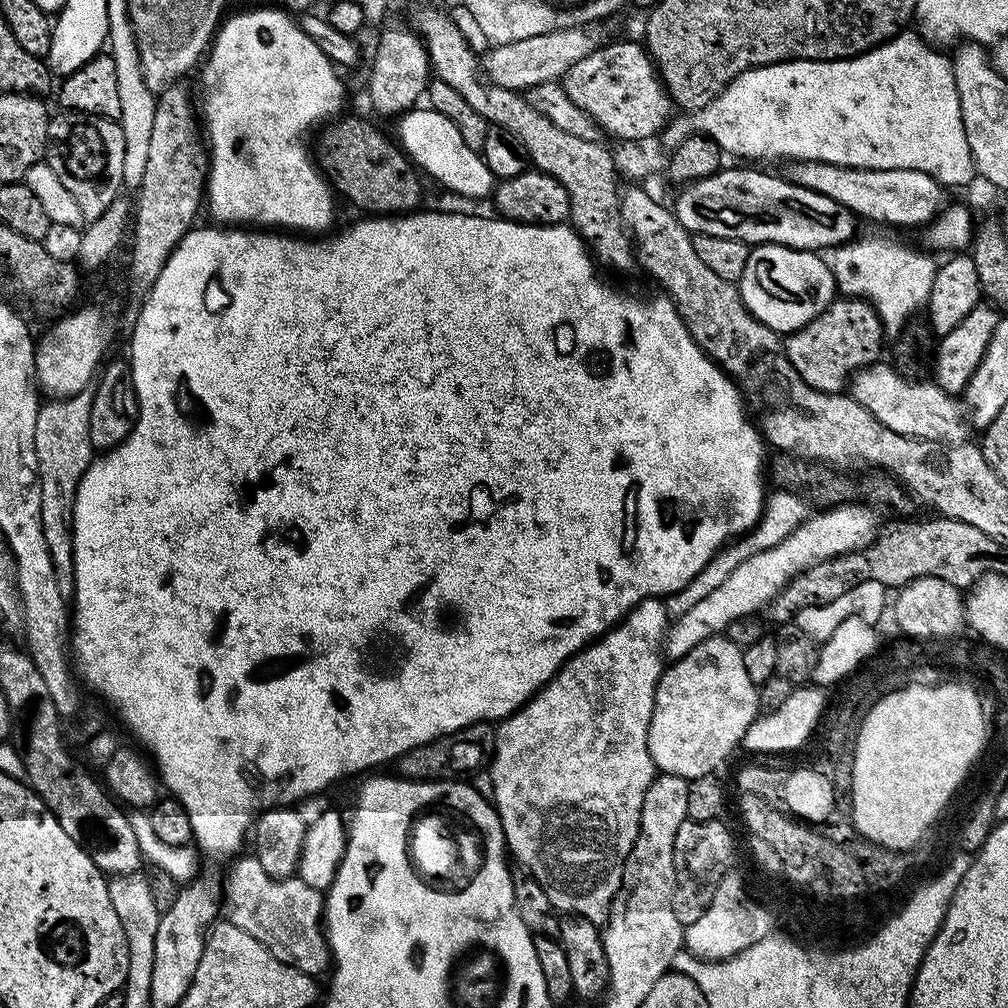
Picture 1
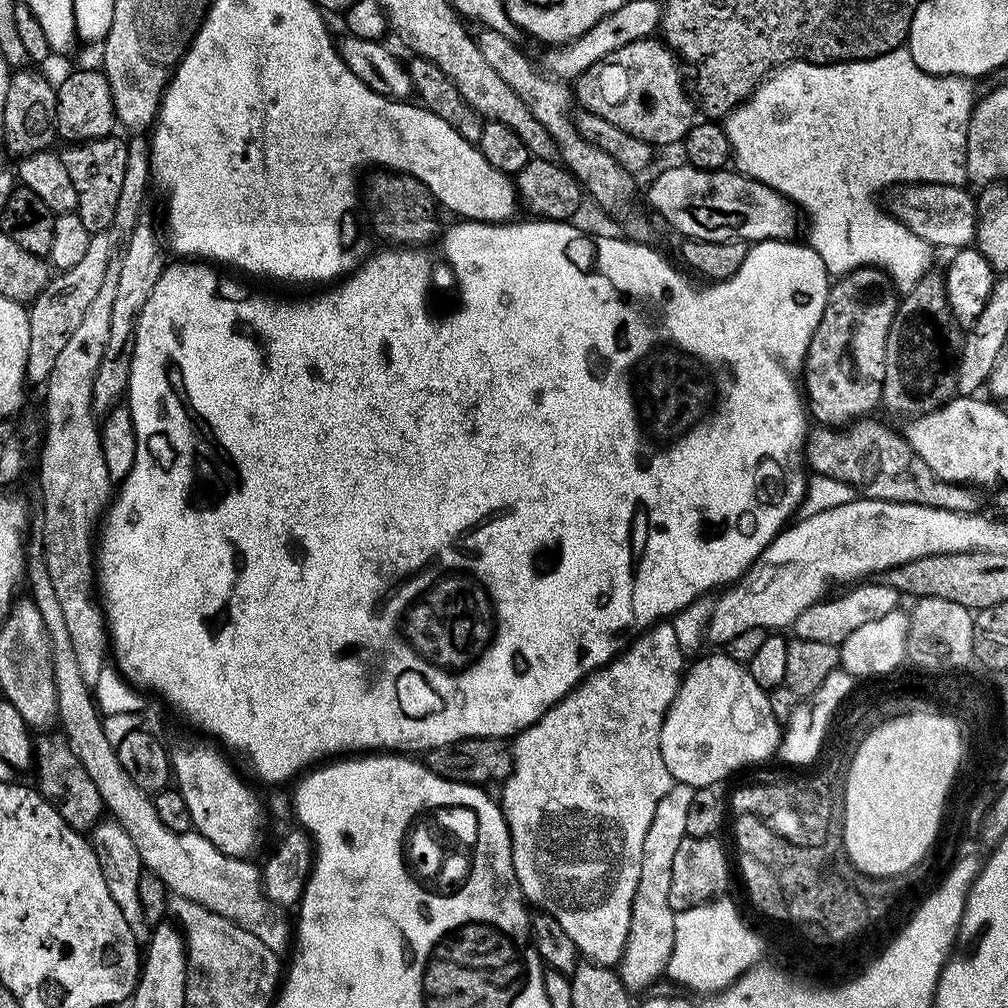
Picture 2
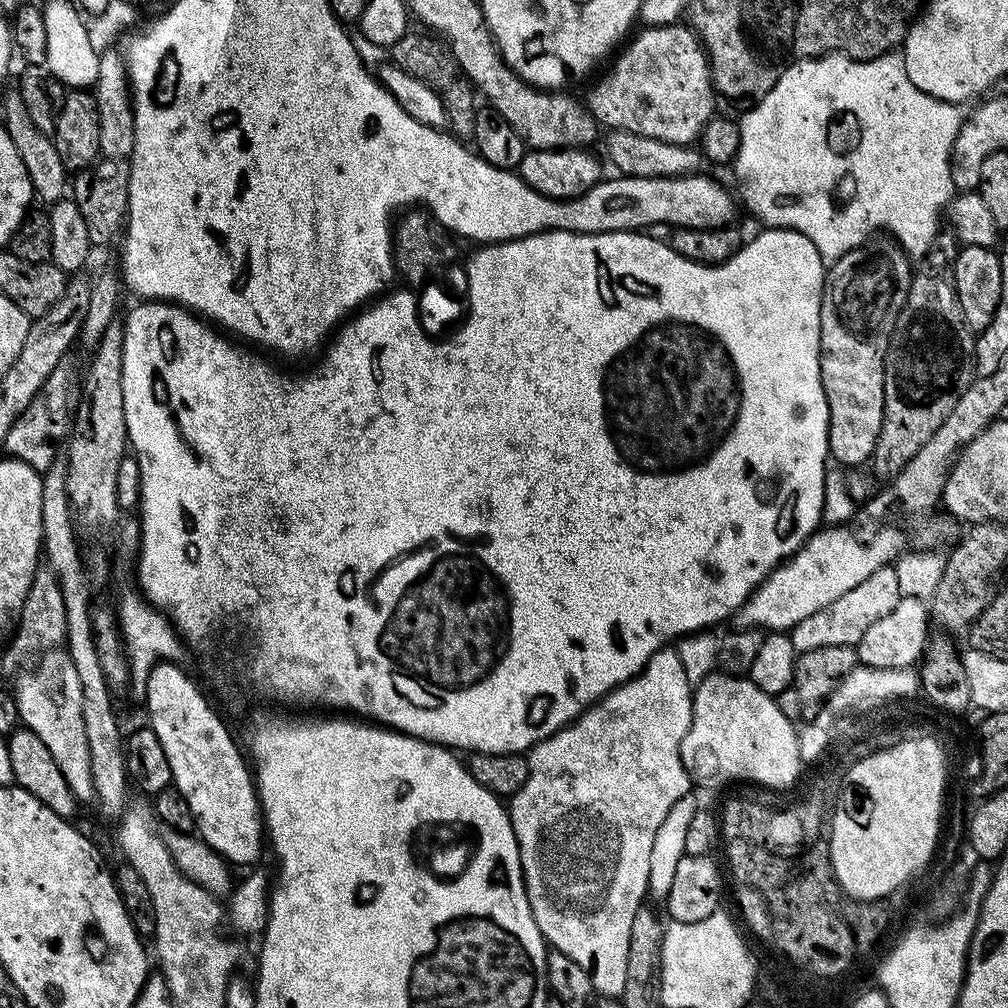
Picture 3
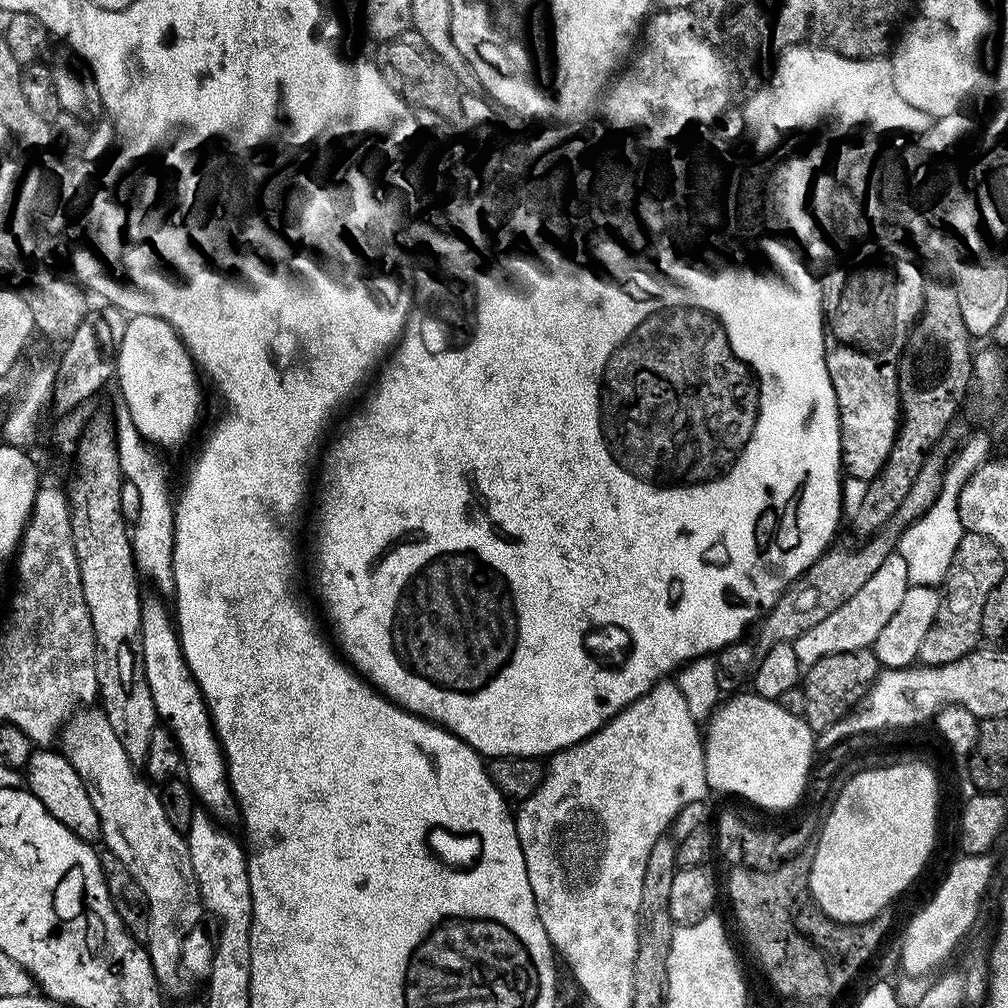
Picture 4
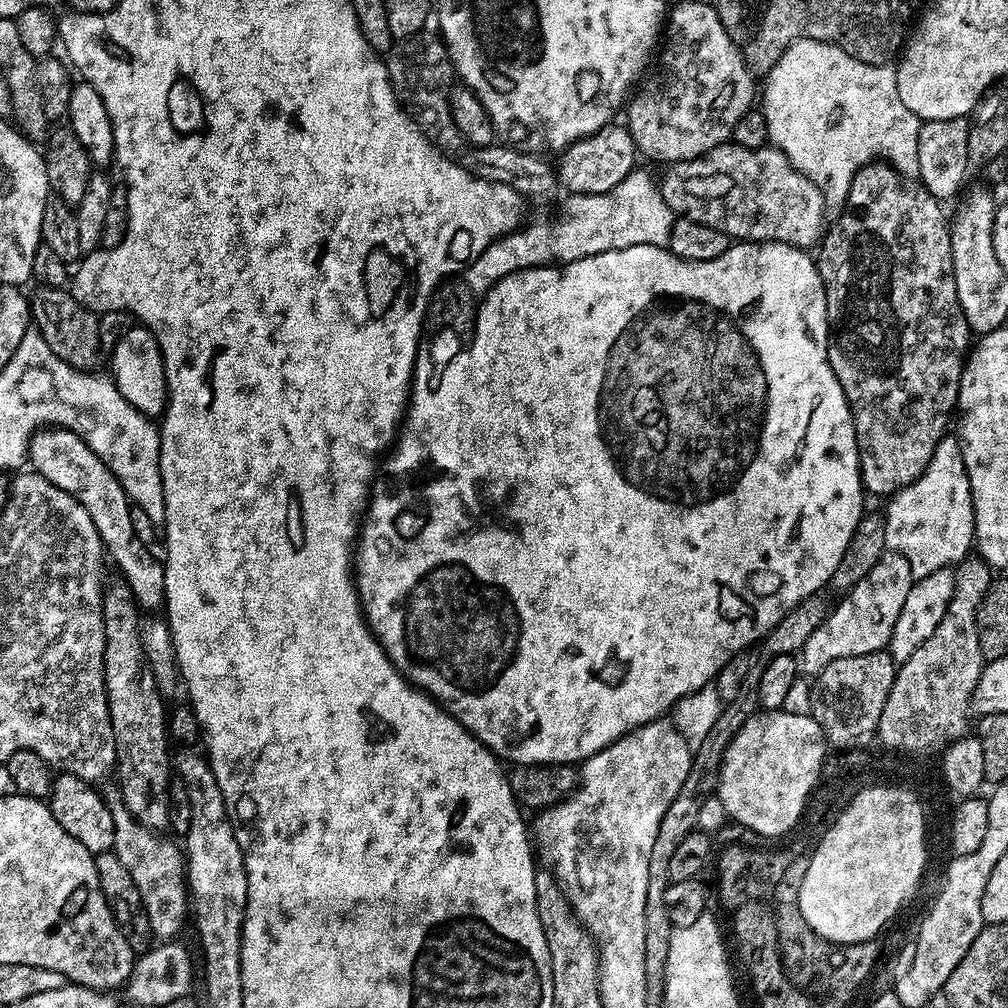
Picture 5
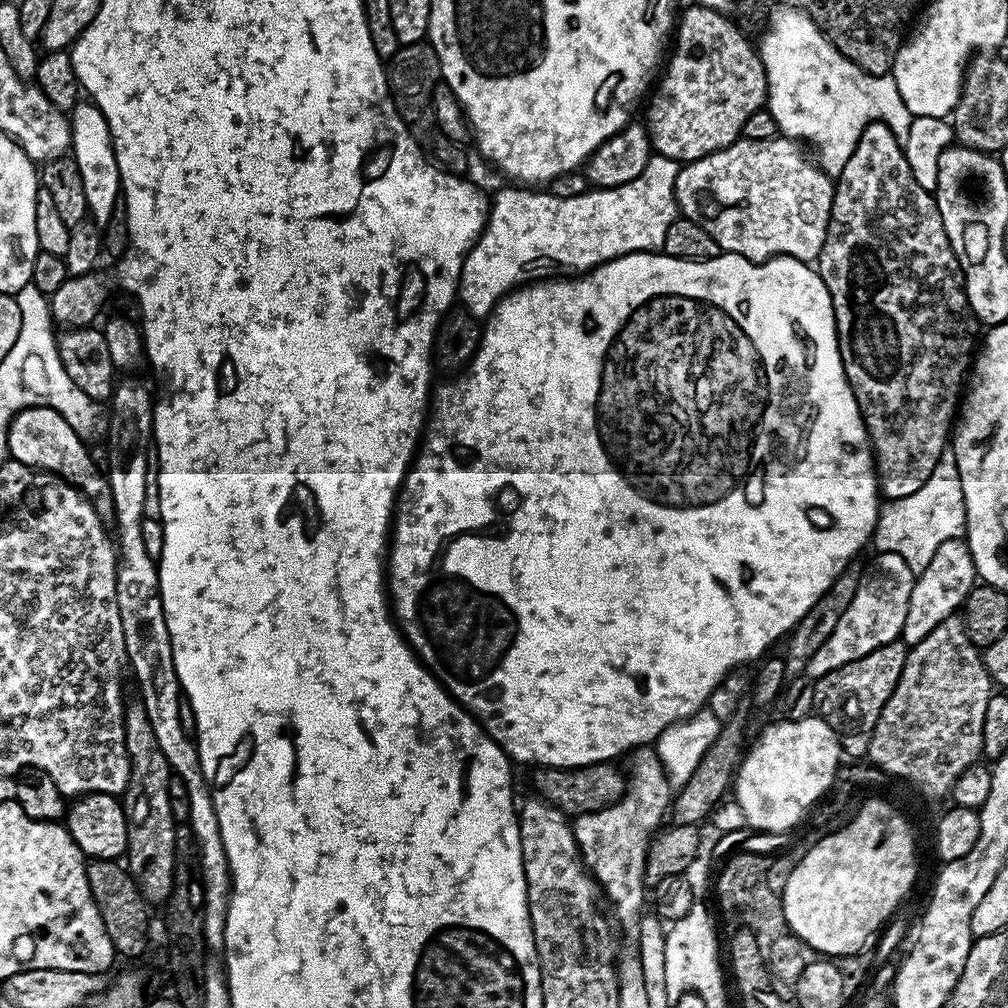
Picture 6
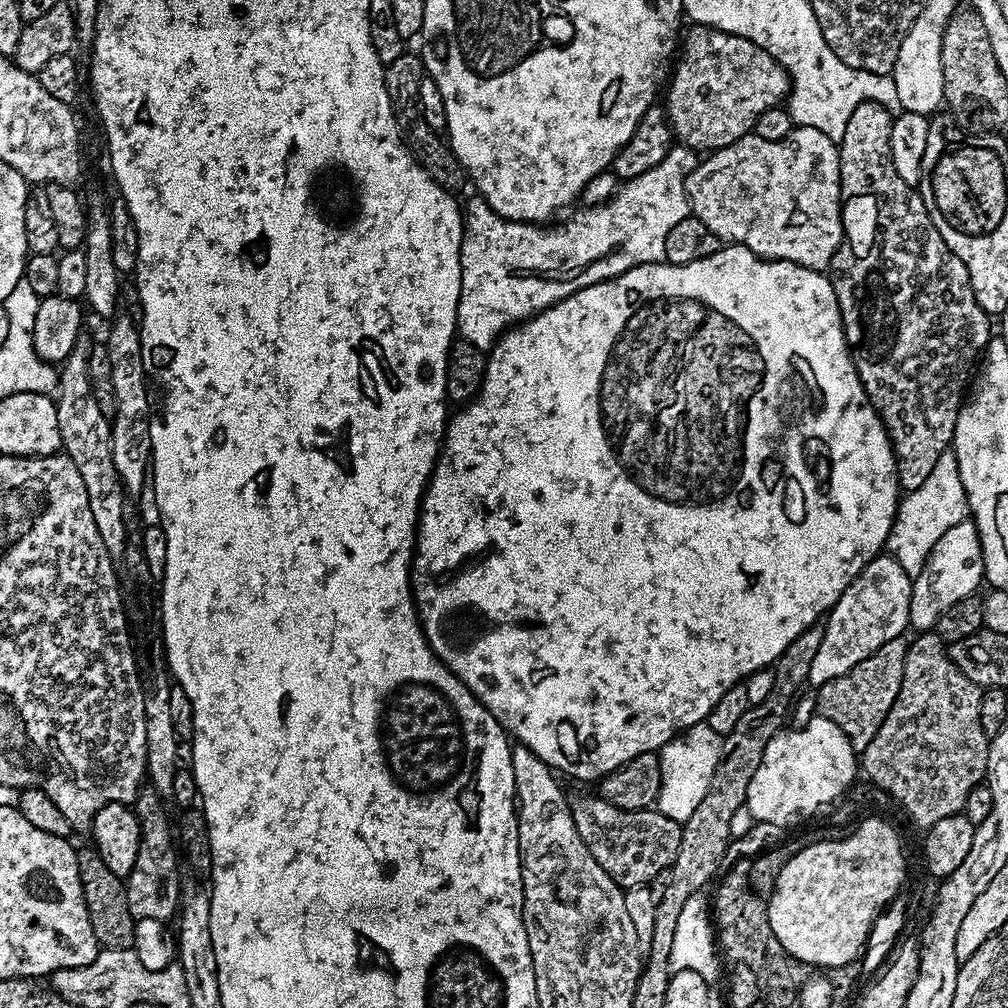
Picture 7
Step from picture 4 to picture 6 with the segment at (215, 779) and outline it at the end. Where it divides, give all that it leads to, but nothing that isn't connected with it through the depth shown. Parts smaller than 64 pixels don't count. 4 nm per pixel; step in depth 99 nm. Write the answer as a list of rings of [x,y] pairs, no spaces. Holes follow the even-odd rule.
[[[50,407],[24,408],[14,417],[7,434],[8,452],[11,459],[40,468],[45,472],[61,476],[77,489],[91,503],[101,520],[108,522],[115,517],[113,494],[107,475],[97,466],[88,452],[83,437],[56,410]]]

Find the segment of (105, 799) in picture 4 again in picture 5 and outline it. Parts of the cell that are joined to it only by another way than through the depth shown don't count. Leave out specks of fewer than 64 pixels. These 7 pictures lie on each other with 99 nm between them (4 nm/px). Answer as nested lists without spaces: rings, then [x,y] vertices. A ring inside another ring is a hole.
[[[119,791],[107,793],[108,809],[114,814],[113,849],[118,858],[122,858],[122,866],[130,870],[130,878],[134,878],[134,886],[138,886],[138,894],[142,894],[144,909],[152,927],[152,935],[156,938],[176,938],[180,935],[180,927],[184,919],[190,916],[190,897],[186,883],[186,856],[179,843],[171,844],[163,840],[163,835],[153,829],[142,826],[126,810]]]

